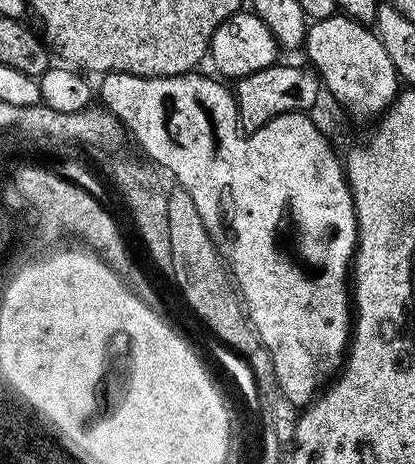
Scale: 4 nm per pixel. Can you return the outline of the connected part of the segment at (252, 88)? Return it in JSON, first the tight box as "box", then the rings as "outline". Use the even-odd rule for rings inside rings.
{"box":[232,63,324,131],"outline":[[[275,63],[264,67],[260,71],[256,71],[247,77],[237,78],[236,84],[233,86],[232,92],[234,101],[238,105],[238,119],[241,128],[246,131],[259,129],[261,125],[266,125],[272,119],[276,119],[285,113],[306,113],[318,101],[318,96],[323,96],[324,85],[313,68],[305,67],[301,69],[298,65],[282,65],[283,63]]]}

